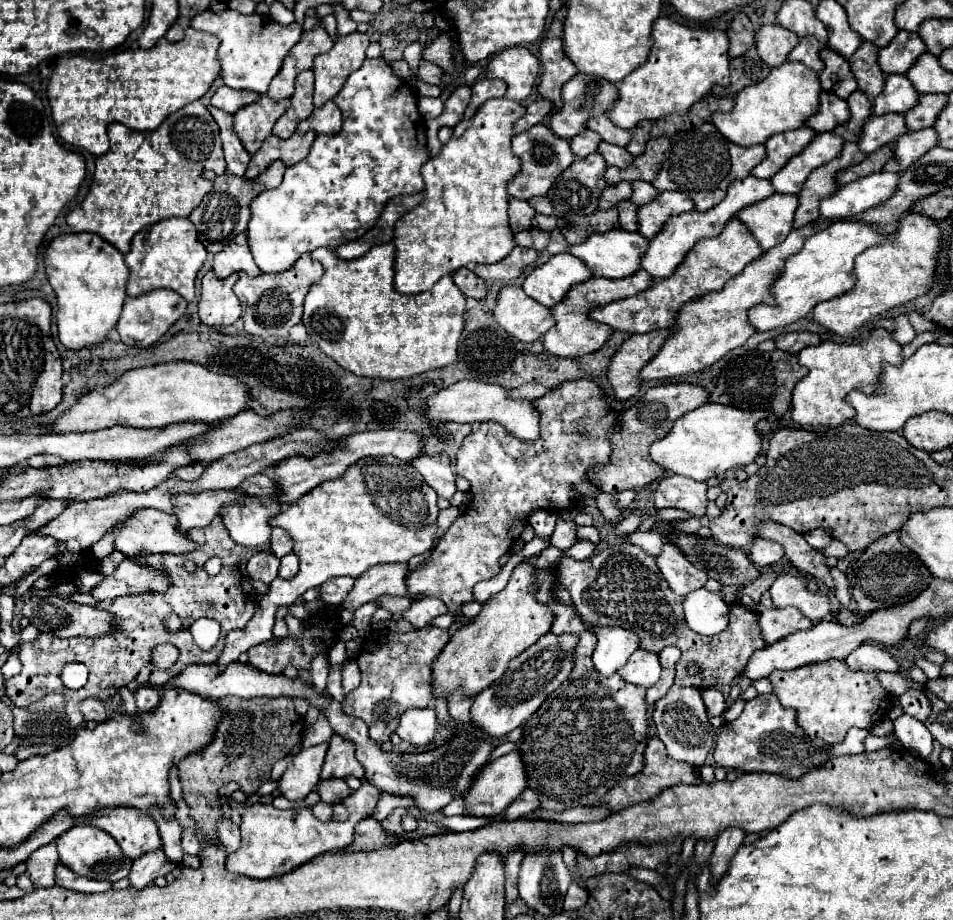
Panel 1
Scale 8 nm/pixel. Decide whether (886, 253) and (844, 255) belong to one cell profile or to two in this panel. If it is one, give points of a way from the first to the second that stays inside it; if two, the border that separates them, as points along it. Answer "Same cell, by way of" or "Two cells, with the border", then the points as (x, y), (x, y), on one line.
Two cells, with the border (841, 295), (853, 290), (853, 287), (856, 285), (854, 274), (855, 259), (864, 250), (872, 246), (893, 242), (895, 240), (895, 233)

